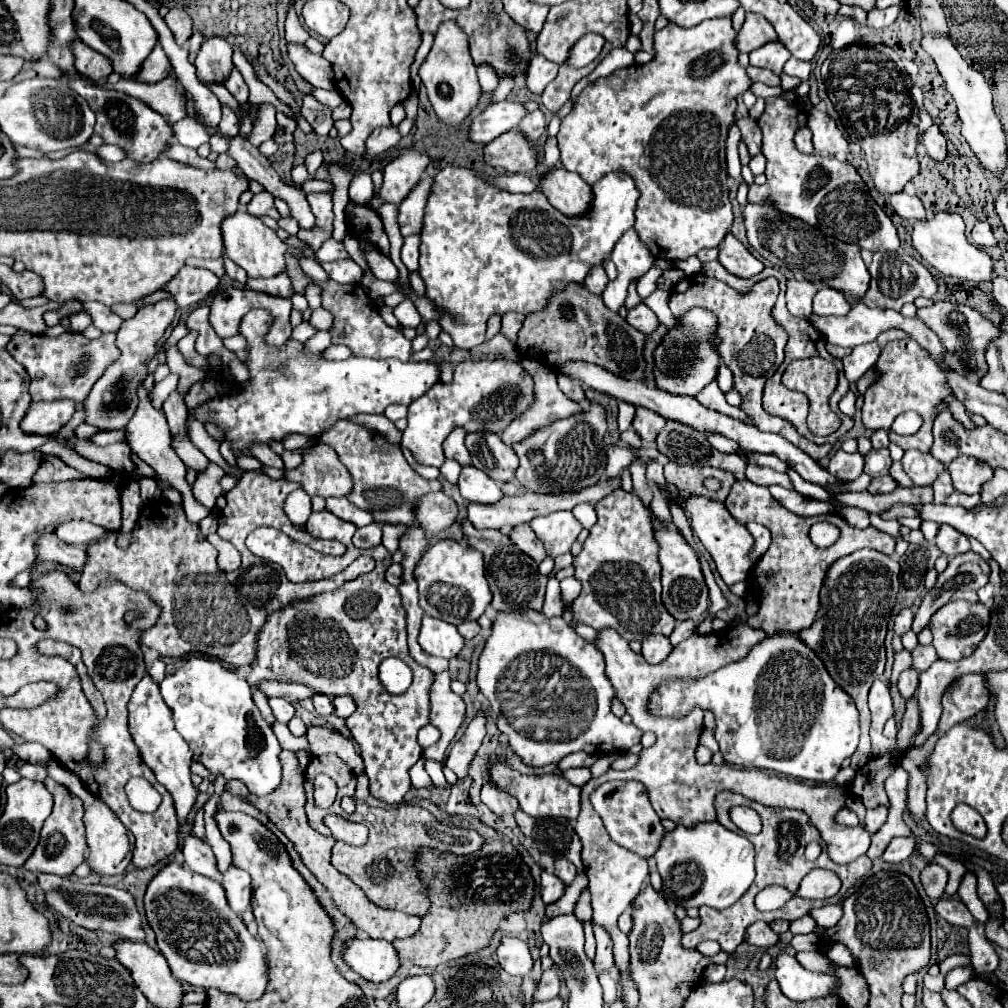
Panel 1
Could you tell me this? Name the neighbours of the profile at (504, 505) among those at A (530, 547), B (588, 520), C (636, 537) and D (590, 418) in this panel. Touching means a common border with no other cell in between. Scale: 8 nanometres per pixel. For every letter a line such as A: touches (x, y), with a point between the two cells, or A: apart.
A: touches (516, 525)
B: touches (581, 503)
C: touches (605, 495)
D: touches (564, 492)

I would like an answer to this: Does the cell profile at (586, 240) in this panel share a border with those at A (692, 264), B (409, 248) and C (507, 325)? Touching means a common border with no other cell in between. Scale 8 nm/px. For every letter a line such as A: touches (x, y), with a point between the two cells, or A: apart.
A: apart
B: touches (419, 253)
C: touches (513, 311)

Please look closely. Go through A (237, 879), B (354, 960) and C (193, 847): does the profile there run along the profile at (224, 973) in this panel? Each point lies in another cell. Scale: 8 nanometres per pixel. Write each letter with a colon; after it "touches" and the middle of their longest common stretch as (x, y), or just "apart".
A: touches (227, 901)
B: apart
C: touches (200, 874)

